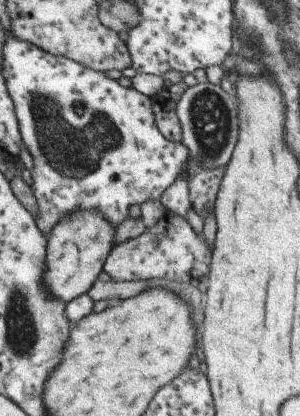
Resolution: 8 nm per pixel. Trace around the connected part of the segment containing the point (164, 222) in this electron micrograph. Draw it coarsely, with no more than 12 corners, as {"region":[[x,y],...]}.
{"region":[[166,212],[116,244],[112,281],[188,284],[209,274],[213,248]]}

